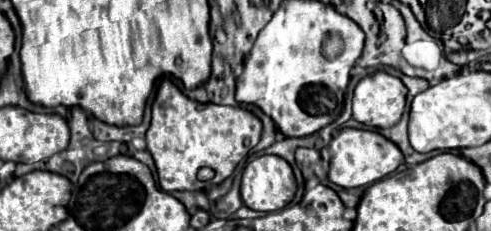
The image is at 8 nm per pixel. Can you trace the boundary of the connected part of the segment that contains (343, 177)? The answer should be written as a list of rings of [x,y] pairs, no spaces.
[[[341,129],[339,135],[329,143],[329,153],[329,181],[347,189],[371,185],[393,173],[399,167],[399,163],[403,163],[403,153],[393,141],[389,141],[377,131],[367,129]]]

